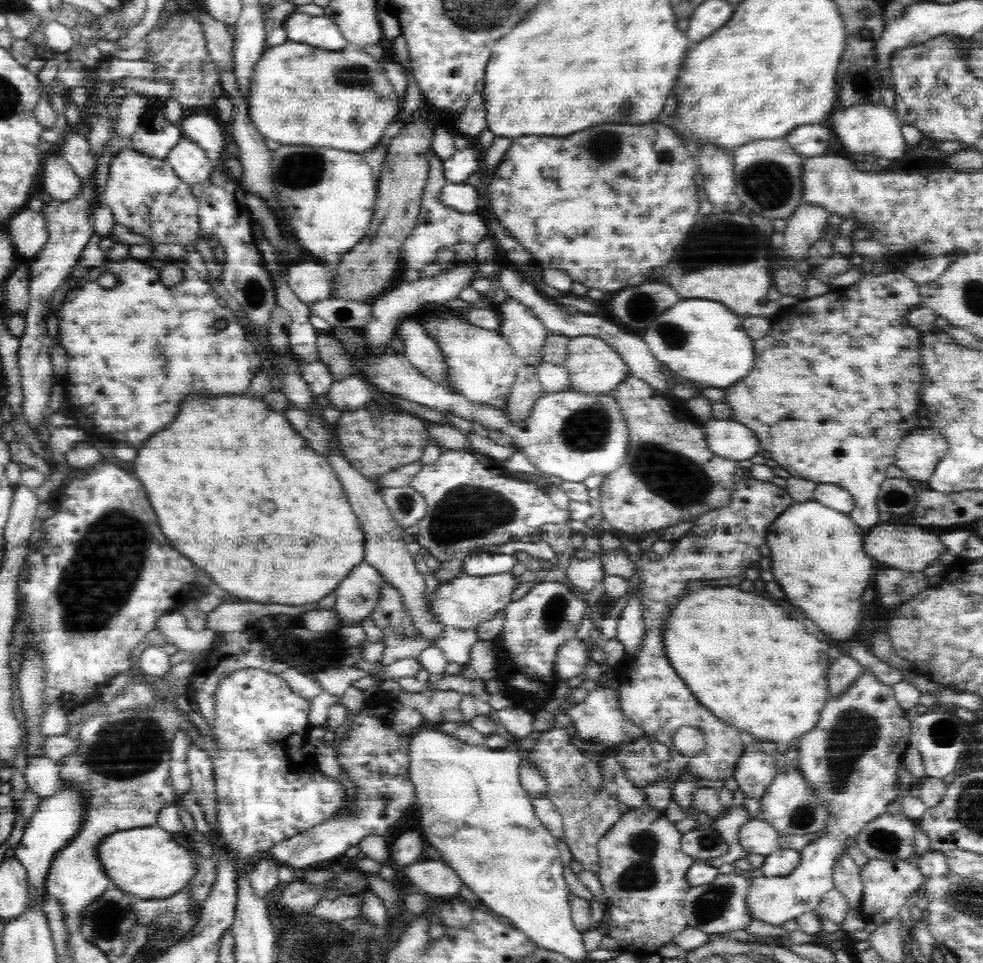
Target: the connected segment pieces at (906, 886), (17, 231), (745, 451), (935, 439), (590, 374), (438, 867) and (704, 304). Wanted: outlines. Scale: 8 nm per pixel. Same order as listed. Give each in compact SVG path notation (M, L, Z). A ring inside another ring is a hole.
M921 828L915 830L914 852L905 861L884 861L884 859L869 859L861 868L860 876L863 882L860 916L865 922L872 922L876 926L888 922L898 916L900 909L908 902L910 894L924 884L926 877L918 868L918 860L924 852L931 850L930 839Z
M24 208L8 221L8 232L11 244L24 258L31 259L38 255L48 242L46 217L41 212Z
M713 418L702 428L709 450L721 458L739 462L752 459L762 451L756 433L732 418Z
M917 429L906 435L896 450L895 462L901 471L908 475L908 479L927 481L933 476L936 466L944 458L948 450L948 442L944 435L940 436L936 430Z
M580 335L572 337L568 345L568 354L564 365L570 373L570 387L584 394L608 394L615 392L617 386L626 378L630 367L616 352L612 345L596 335Z
M424 858L403 868L405 876L419 891L434 896L456 896L462 888L463 880L443 859Z
M681 298L647 323L641 334L654 357L683 381L724 389L742 380L754 368L754 339L742 328L743 319L744 316L732 312L721 302Z

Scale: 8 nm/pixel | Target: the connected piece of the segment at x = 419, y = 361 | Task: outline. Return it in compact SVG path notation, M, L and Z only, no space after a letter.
M411 315L402 320L395 330L395 336L402 339L403 353L412 365L432 382L449 385L446 357L442 355L436 339L424 331L424 325L417 317Z

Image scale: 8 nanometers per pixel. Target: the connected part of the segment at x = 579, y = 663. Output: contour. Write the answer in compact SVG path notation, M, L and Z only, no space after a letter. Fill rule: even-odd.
M574 637L560 646L556 660L554 660L554 672L557 674L559 682L575 676L584 676L584 668L591 657L588 652L588 647L578 637Z

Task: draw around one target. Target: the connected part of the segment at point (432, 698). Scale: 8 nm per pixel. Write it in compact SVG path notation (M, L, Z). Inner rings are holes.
M441 690L433 693L402 692L397 696L396 701L403 706L409 706L418 710L424 720L440 724L445 722L442 712L448 708L457 708L463 694L455 690Z

